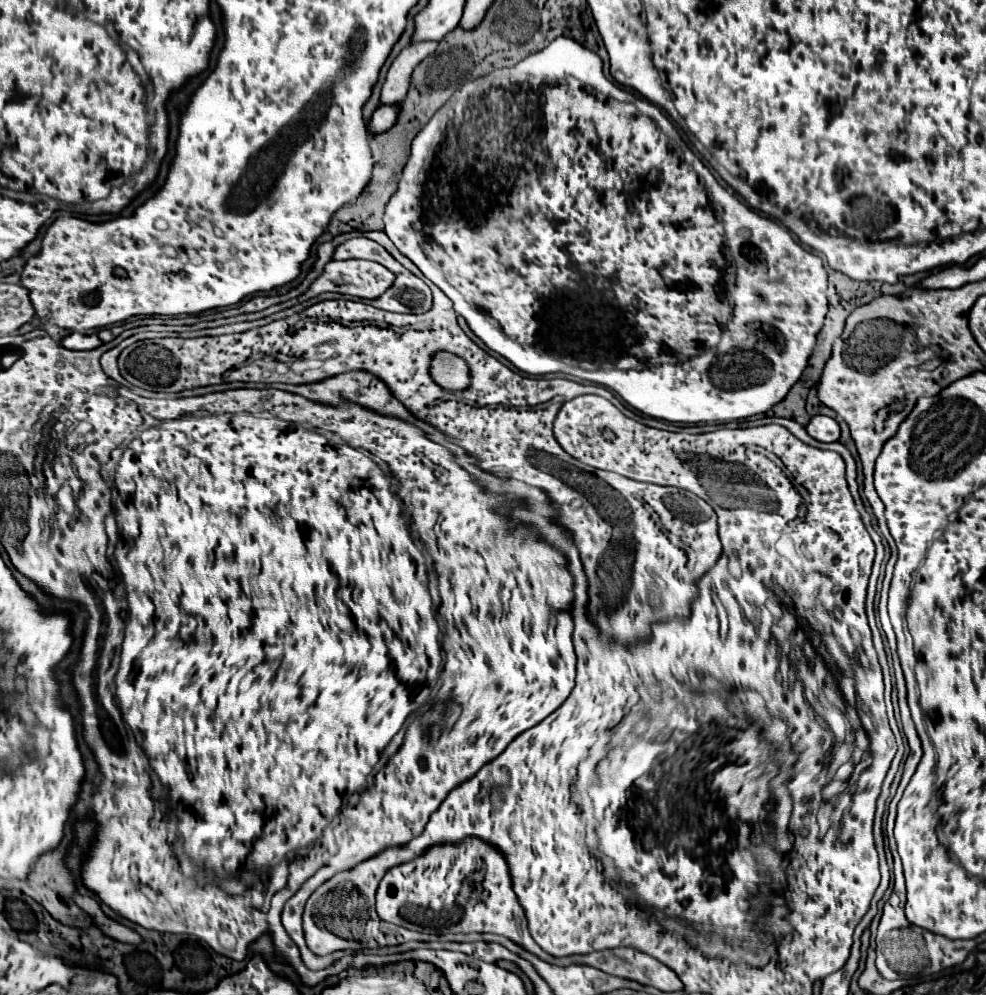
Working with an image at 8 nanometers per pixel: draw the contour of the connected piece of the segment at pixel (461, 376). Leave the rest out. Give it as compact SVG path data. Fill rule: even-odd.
M436 352L430 360L430 376L444 390L466 390L470 368L464 358L452 352Z

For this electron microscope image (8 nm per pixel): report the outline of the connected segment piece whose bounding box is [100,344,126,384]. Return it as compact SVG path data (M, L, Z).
M122 344L116 346L116 348L112 348L112 350L108 350L108 352L104 352L102 358L100 358L100 364L102 364L102 370L104 370L110 378L114 378L116 382L124 384L126 380L120 376L120 372L118 372L118 364L116 364L120 352L122 352Z

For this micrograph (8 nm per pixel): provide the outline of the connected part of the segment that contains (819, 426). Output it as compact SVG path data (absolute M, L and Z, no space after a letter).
M814 416L808 426L806 426L806 432L820 440L820 442L836 442L840 438L840 426L836 420L828 418L828 416Z

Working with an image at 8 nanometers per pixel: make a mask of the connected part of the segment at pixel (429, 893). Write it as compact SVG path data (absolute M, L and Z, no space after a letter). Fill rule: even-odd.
M466 840L466 844L458 846L438 846L428 848L422 856L414 858L412 862L406 862L402 866L390 868L386 876L382 878L378 892L376 892L376 912L382 920L416 930L426 934L446 934L446 932L490 932L510 938L512 942L520 944L524 950L536 954L540 960L546 960L554 966L570 966L570 964L584 964L598 968L602 972L614 974L614 966L618 962L656 962L652 956L646 956L642 952L634 952L634 948L616 948L616 950L602 950L592 952L586 956L568 956L568 958L550 958L530 936L526 928L526 916L522 916L522 906L518 900L514 900L514 890L510 888L510 874L506 868L506 862L498 856L490 844L482 844L482 840ZM482 872L484 880L482 886L476 886L472 890L470 900L464 906L458 906L458 894L462 888L462 882L466 882L472 874Z

